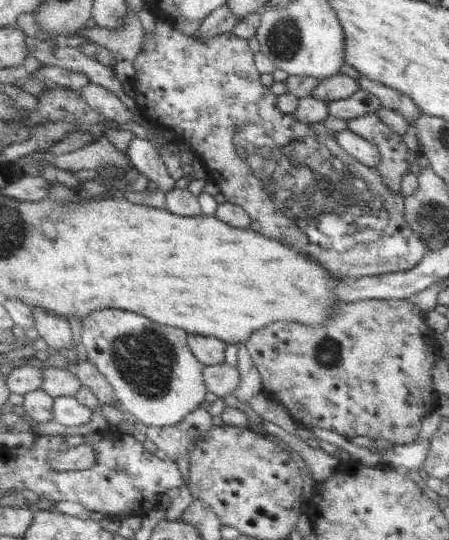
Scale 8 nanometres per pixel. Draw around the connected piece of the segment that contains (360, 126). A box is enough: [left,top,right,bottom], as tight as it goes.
[347,113,410,193]

